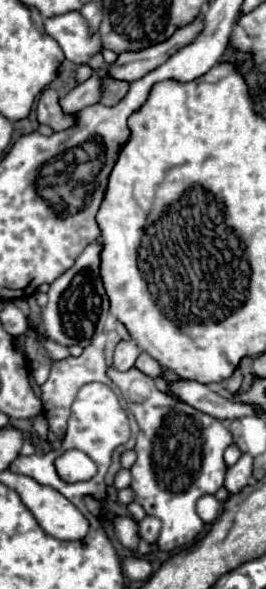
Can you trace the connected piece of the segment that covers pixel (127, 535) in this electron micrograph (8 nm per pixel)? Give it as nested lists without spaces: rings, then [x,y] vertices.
[[[121,516],[121,518],[115,518],[113,522],[115,526],[115,532],[117,532],[117,540],[129,548],[129,550],[137,550],[137,544],[139,544],[139,532],[137,532],[137,522],[129,516]]]

